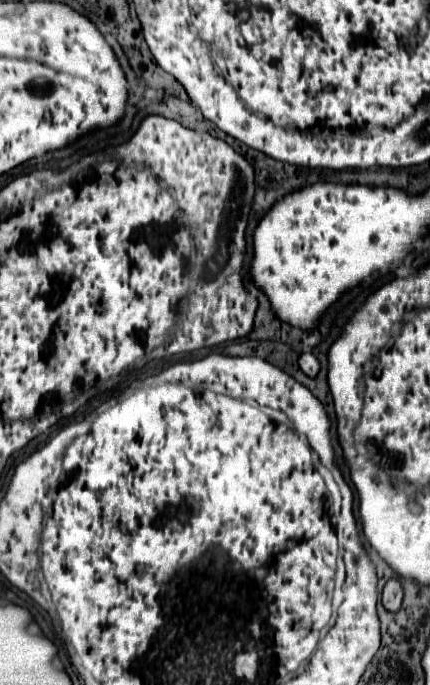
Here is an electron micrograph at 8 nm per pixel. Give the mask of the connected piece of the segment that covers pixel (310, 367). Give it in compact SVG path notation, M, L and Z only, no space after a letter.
M303 352L303 354L299 356L299 368L301 368L307 376L315 378L317 372L319 372L319 362L317 362L317 358L315 358L311 352Z

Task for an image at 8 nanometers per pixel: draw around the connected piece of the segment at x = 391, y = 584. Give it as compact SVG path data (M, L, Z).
M391 578L387 584L385 584L385 590L383 590L383 596L381 596L381 602L383 602L383 608L387 612L397 612L401 608L401 600L403 600L403 588L401 588L401 582L397 578Z

